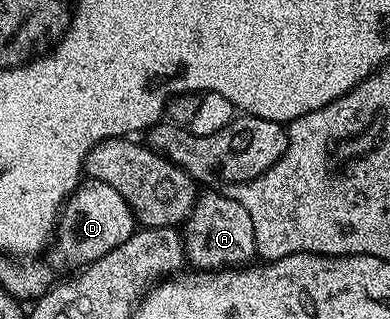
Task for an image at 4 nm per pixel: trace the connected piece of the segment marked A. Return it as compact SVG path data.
M207 190L198 197L195 208L182 225L183 248L187 252L186 263L200 272L235 270L247 266L256 259L253 222L245 206L232 196L219 190Z

